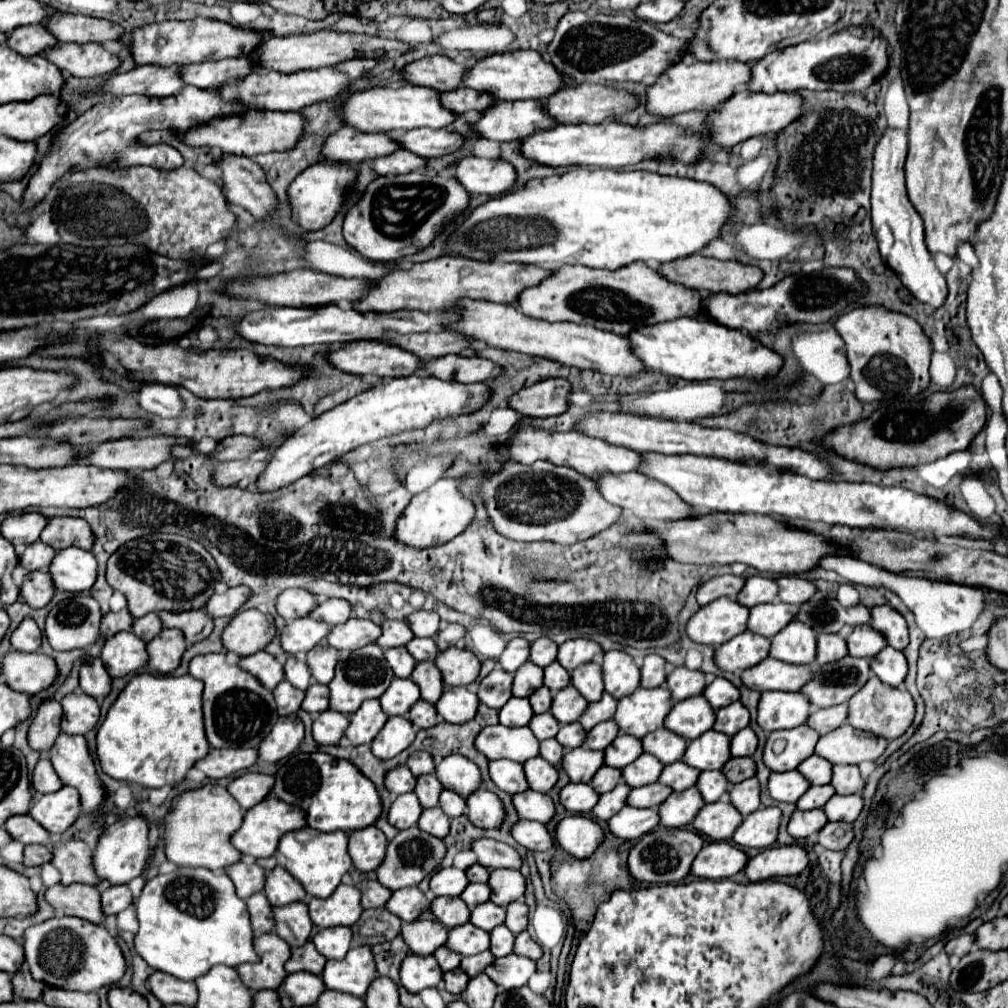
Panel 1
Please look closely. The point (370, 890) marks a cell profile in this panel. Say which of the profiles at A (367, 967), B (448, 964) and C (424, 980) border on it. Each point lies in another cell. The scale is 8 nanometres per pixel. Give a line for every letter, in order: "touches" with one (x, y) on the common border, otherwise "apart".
A: apart
B: apart
C: apart

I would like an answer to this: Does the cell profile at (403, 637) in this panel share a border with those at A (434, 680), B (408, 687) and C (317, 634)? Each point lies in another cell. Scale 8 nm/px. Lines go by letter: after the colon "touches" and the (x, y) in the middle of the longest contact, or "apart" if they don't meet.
A: apart
B: apart
C: apart

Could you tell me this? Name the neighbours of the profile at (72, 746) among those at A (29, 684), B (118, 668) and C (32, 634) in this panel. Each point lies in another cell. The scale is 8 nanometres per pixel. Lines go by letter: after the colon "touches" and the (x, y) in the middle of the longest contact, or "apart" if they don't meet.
A: apart
B: apart
C: apart

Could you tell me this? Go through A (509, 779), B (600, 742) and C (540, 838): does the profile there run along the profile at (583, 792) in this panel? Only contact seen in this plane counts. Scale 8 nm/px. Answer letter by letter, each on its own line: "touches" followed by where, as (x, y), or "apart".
A: apart
B: apart
C: apart

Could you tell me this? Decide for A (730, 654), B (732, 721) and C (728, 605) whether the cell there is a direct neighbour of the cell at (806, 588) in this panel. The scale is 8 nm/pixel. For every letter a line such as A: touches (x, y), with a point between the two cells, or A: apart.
A: apart
B: apart
C: apart

